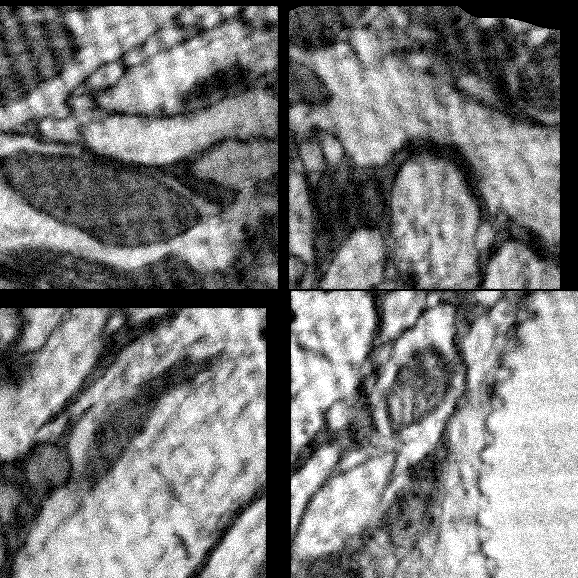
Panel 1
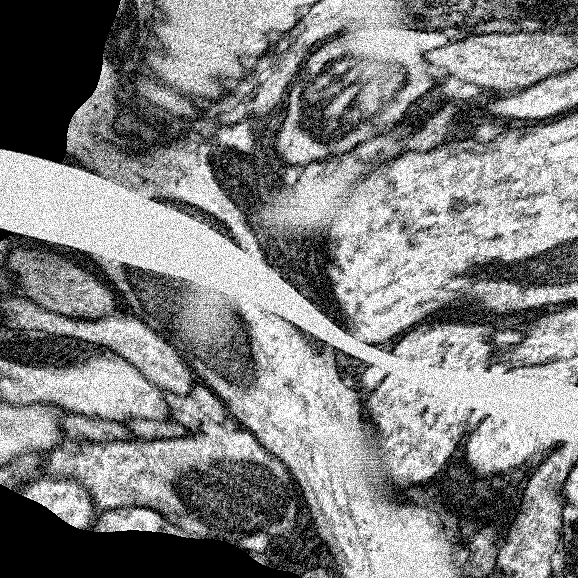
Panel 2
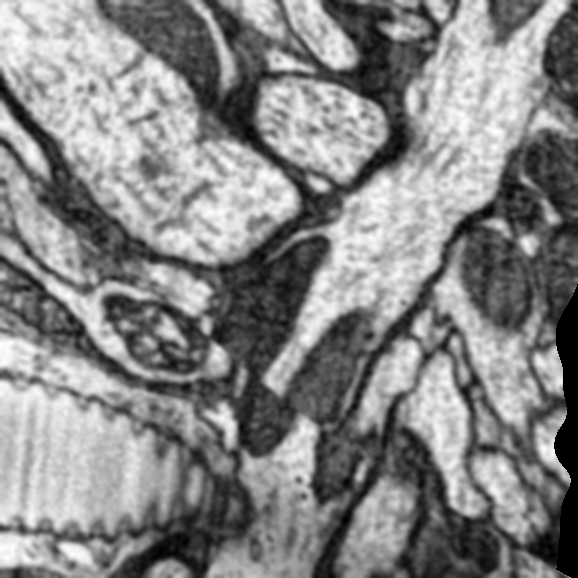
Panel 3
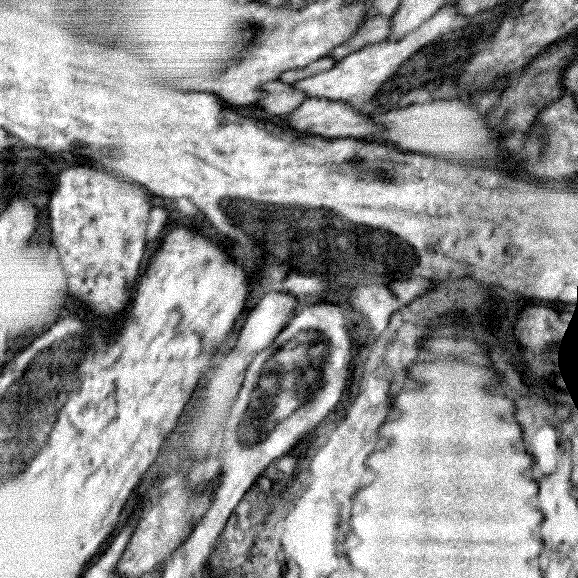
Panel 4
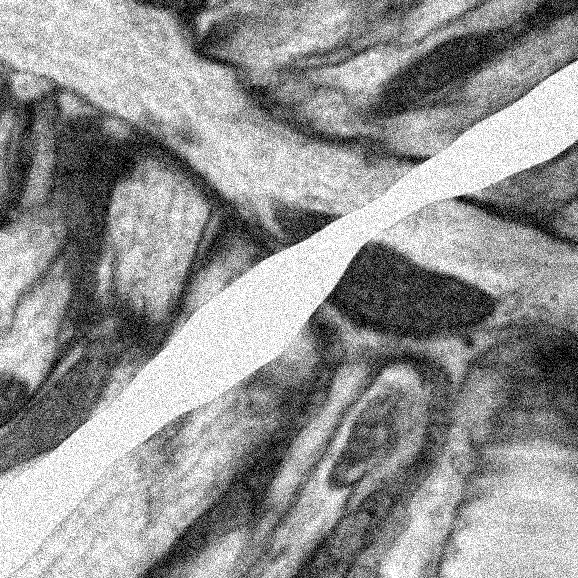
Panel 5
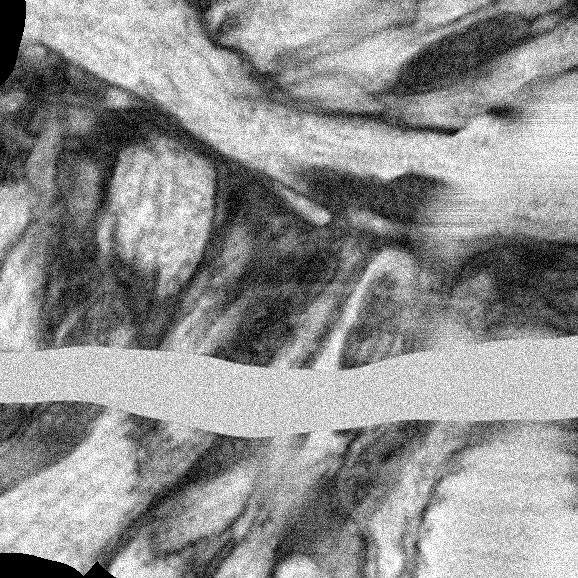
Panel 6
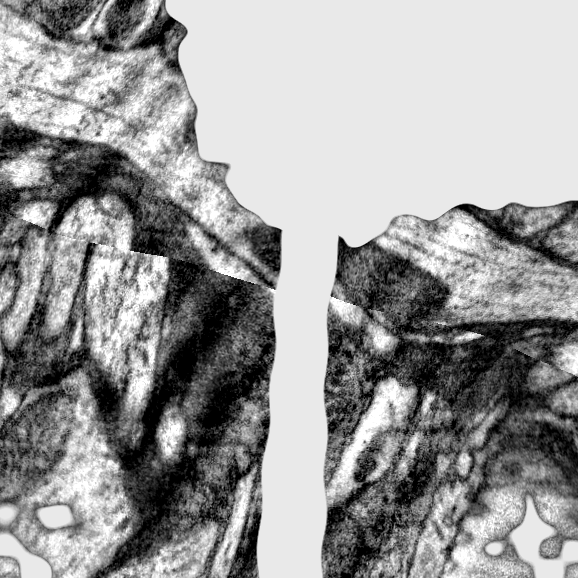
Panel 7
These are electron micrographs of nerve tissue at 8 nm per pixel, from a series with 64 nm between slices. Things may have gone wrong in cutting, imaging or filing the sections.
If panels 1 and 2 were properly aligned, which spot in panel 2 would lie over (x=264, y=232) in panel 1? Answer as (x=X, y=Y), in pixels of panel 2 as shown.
(x=140, y=158)

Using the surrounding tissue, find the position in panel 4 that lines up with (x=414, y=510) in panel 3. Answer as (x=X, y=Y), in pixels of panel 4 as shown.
(x=437, y=102)

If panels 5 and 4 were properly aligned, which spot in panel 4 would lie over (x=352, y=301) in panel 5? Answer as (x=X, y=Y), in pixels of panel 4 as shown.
(x=283, y=254)

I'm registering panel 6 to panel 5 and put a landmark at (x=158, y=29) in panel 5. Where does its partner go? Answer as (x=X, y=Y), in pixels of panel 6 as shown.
(x=180, y=17)

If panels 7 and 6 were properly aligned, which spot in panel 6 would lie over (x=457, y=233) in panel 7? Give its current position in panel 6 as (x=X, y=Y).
(x=474, y=141)

